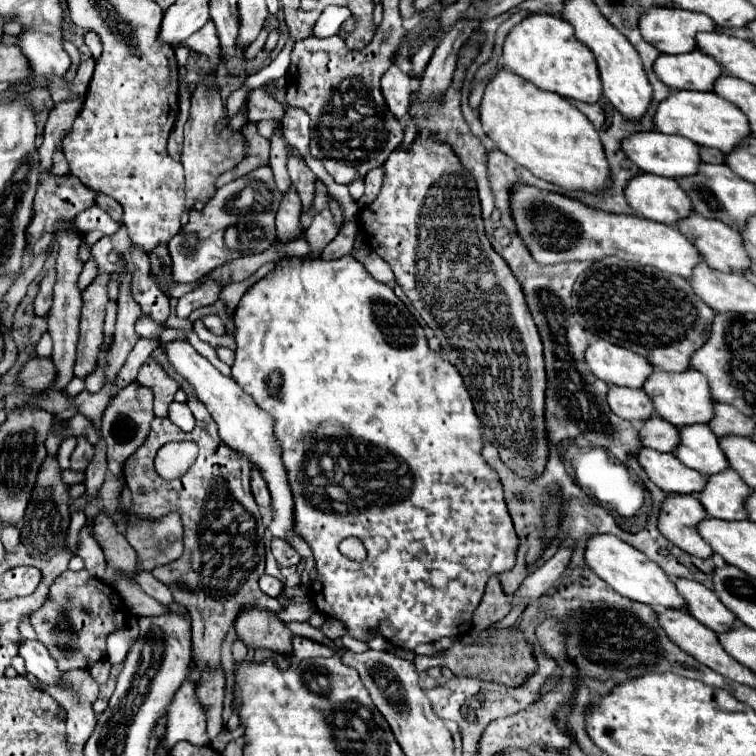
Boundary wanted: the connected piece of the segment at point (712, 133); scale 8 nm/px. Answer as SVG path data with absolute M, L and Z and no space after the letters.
M671 91L669 97L659 101L653 115L655 129L661 133L675 133L691 139L693 143L715 147L721 153L729 153L739 145L747 135L751 135L747 117L729 101L719 97L713 91Z

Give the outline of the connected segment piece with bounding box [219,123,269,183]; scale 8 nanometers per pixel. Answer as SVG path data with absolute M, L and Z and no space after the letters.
M249 123L249 125L243 129L243 135L245 135L245 139L247 139L247 143L249 143L249 153L247 153L247 157L245 157L237 167L233 167L229 173L225 173L225 175L219 177L219 179L225 179L225 183L233 181L235 177L247 175L247 173L253 171L255 167L259 167L259 165L263 165L263 163L269 161L269 139L261 137L261 135L257 133L257 129L255 129L253 123Z

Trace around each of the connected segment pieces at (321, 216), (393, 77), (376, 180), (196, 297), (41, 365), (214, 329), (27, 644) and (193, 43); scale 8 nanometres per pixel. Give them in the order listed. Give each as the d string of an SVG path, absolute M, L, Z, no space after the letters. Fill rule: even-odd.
M323 209L321 213L317 213L315 219L313 219L313 223L311 223L311 227L305 231L305 239L309 241L309 245L311 245L311 249L313 249L311 257L317 257L319 251L321 251L329 241L335 239L337 231L339 231L339 227L337 227L335 217L333 217L333 213L331 213L329 209Z
M389 67L389 71L381 77L381 93L385 97L385 105L393 111L393 115L401 121L407 115L411 101L411 77L403 73L399 67Z
M383 166L374 168L365 176L365 192L358 200L359 207L367 207L374 201L381 190L384 179Z
M207 281L205 285L201 285L199 289L183 295L179 301L177 301L177 307L175 307L175 313L177 317L189 317L189 313L197 307L203 307L203 305L213 305L217 299L219 299L219 291L221 287L215 283L215 281Z
M33 357L23 365L19 373L19 381L25 387L31 387L35 393L49 389L55 379L57 379L57 367L51 357Z
M207 315L207 317L203 317L203 323L205 323L205 327L207 327L211 333L215 333L215 335L223 335L223 333L225 333L223 321L221 321L221 317L217 317L217 315Z
M21 639L21 643L19 643L19 655L25 659L27 671L33 673L39 681L59 683L61 671L57 669L55 659L49 655L49 651L39 641Z
M207 21L195 35L191 35L185 45L189 45L193 51L205 53L211 57L211 73L215 73L217 69L217 61L221 55L221 47L219 47L219 37L215 33L215 25L213 21Z

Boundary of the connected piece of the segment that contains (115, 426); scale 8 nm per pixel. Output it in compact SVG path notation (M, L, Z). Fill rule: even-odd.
M131 381L111 399L103 413L103 435L107 441L109 471L113 475L123 477L123 463L133 451L137 451L147 441L153 417L153 391L145 389L143 385L137 385L137 381Z

